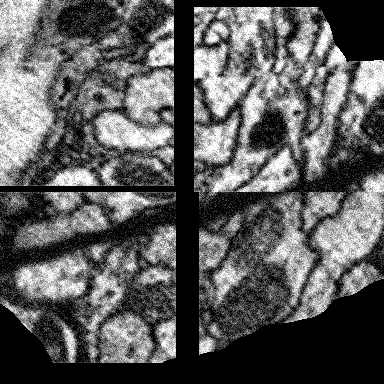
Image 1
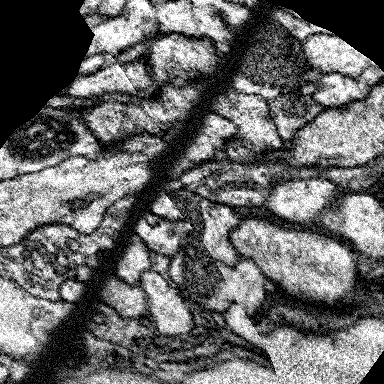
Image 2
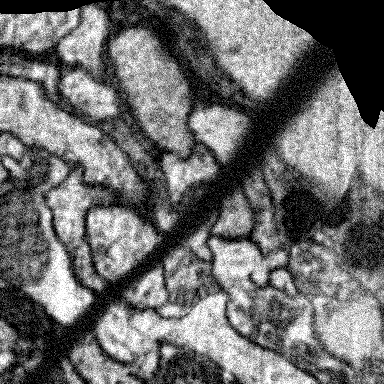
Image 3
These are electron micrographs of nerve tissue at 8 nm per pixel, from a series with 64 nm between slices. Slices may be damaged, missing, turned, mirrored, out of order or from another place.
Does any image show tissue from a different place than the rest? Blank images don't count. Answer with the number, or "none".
none

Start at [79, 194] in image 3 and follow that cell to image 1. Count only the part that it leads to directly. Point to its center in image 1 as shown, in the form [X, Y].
[162, 240]

